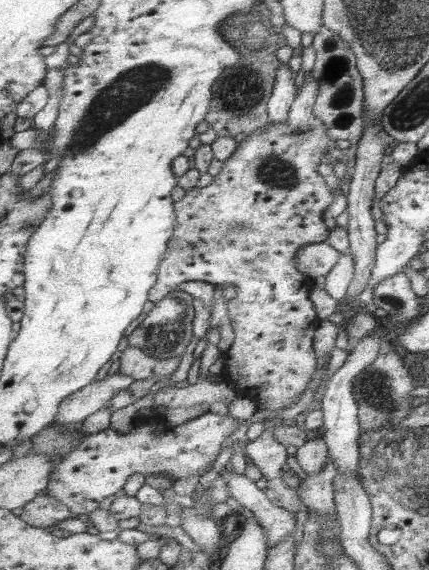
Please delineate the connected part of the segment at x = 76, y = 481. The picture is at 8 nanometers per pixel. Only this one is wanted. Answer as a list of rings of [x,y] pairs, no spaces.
[[[212,413],[174,427],[165,422],[162,415],[158,419],[156,424],[150,424],[154,425],[152,428],[138,427],[127,434],[110,427],[87,435],[82,444],[74,446],[60,466],[55,468],[46,493],[64,503],[72,513],[88,516],[88,513],[99,509],[106,497],[120,495],[128,477],[134,473],[175,480],[210,474],[211,462],[214,463],[222,450],[224,439],[240,429],[237,418]]]

